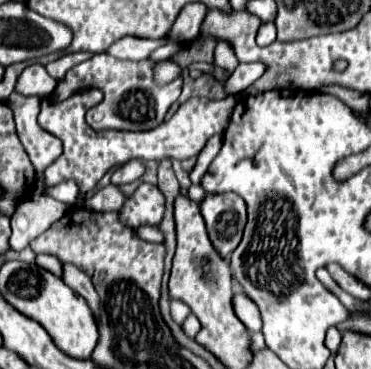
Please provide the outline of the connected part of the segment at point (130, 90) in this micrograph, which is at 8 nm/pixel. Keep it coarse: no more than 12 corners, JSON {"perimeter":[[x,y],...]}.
{"perimeter":[[107,53],[75,65],[51,99],[83,85],[103,91],[93,129],[163,123],[183,79],[157,87],[153,61]]}

